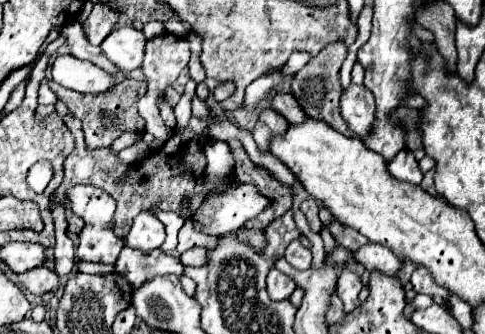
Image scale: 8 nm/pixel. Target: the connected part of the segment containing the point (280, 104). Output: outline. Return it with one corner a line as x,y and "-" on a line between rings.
278,94
272,100
272,108
278,114
282,114
288,120
288,124
302,124
308,120
308,114
298,106
298,102
292,94

